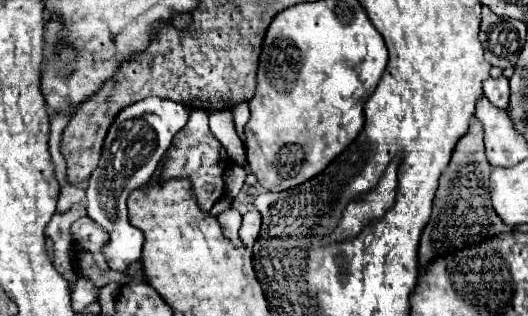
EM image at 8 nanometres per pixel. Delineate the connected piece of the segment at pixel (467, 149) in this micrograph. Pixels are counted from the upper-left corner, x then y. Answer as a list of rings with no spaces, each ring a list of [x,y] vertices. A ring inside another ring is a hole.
[[[472,116],[472,126],[468,128],[468,134],[464,134],[464,138],[456,142],[452,160],[440,176],[432,218],[420,236],[418,260],[422,266],[426,266],[432,258],[444,256],[460,246],[472,246],[474,242],[482,242],[484,238],[512,230],[508,224],[500,220],[500,216],[494,212],[490,204],[490,164],[484,154],[482,136],[484,130],[480,126],[480,120]]]

